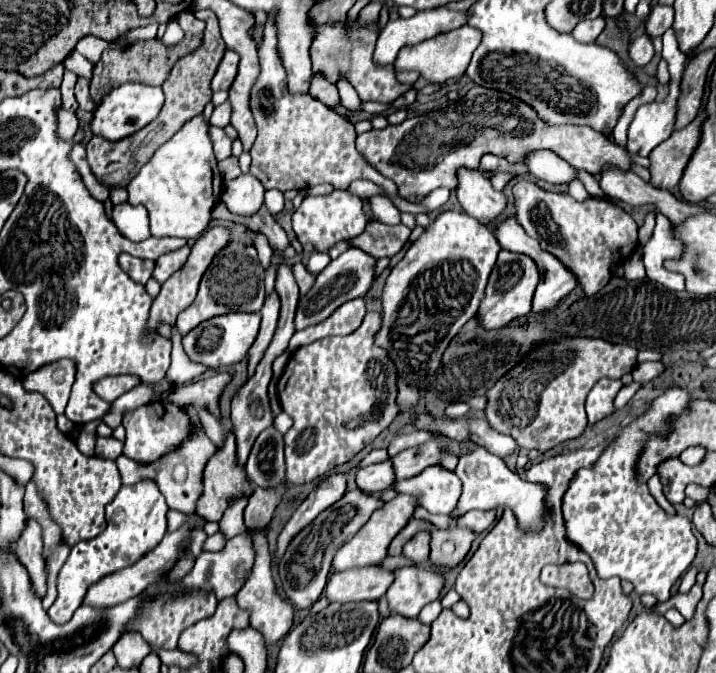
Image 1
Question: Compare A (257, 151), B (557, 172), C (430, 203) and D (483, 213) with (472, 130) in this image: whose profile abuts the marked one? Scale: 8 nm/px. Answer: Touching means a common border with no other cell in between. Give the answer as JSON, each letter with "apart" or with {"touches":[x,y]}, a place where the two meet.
{"A":{"touches":[374,167]},"B":{"touches":[553,151]},"C":{"touches":[432,191]},"D":{"touches":[457,170]}}

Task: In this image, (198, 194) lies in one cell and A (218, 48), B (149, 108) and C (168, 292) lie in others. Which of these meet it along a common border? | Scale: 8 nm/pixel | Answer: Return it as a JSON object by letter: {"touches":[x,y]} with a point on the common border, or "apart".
{"A":{"touches":[161,144]},"B":"apart","C":{"touches":[200,235]}}

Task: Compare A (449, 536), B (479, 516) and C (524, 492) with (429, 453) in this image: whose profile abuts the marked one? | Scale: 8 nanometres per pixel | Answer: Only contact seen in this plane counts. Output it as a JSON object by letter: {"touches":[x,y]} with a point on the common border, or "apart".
{"A":"apart","B":"apart","C":{"touches":[460,448]}}

